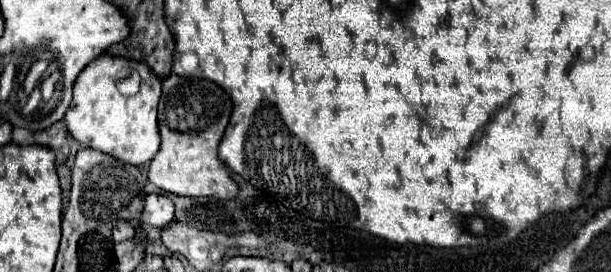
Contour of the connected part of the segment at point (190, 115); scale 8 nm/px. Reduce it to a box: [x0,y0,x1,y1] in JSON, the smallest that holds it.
[149,75,239,199]

